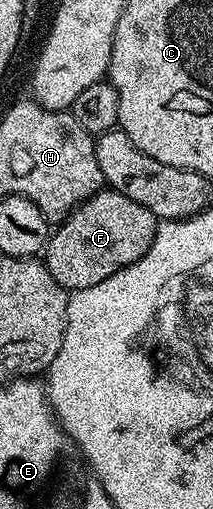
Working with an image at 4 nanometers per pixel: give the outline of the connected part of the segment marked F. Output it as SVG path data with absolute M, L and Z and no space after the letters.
M103 187L56 226L43 250L45 266L65 289L95 287L107 275L143 259L155 239L158 224L159 218L143 203Z

